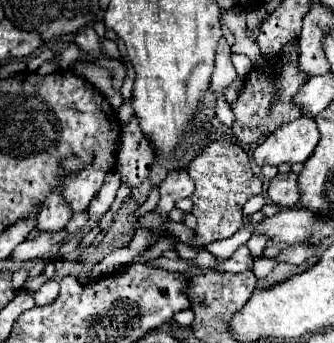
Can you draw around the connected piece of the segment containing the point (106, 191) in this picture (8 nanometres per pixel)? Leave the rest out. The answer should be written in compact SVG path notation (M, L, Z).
M110 172L110 176L106 176L106 184L102 184L102 188L96 192L94 200L90 202L88 214L90 214L90 224L100 222L100 218L104 216L104 212L112 206L114 198L116 198L116 190L120 186L120 178L118 172Z

